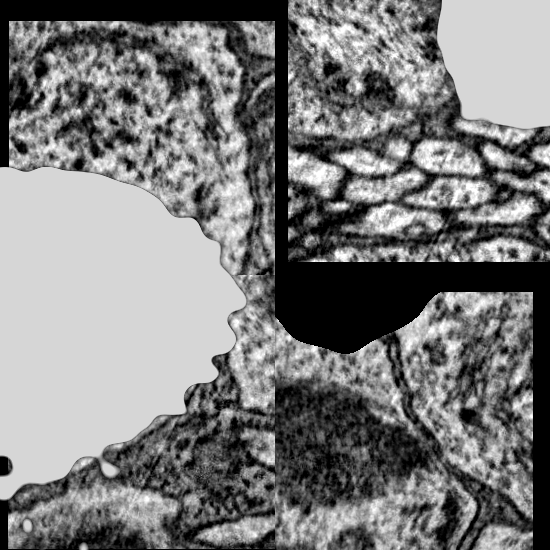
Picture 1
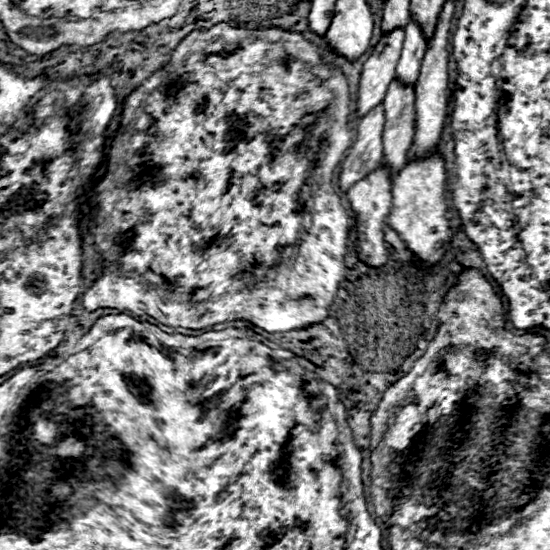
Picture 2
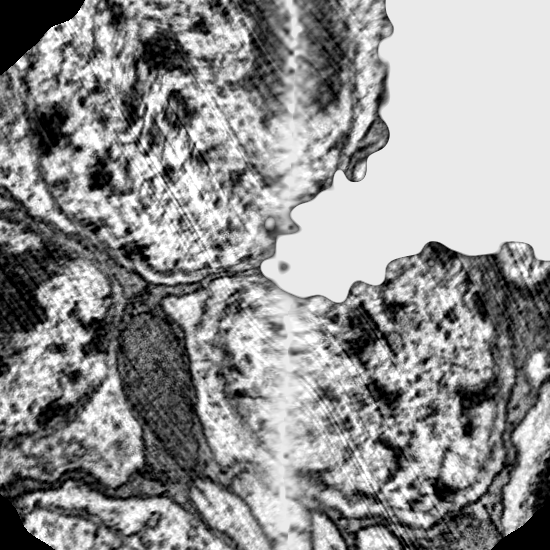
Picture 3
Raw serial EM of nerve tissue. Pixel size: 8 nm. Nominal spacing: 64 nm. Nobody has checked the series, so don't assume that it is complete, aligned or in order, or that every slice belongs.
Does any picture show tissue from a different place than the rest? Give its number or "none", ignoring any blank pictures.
none

